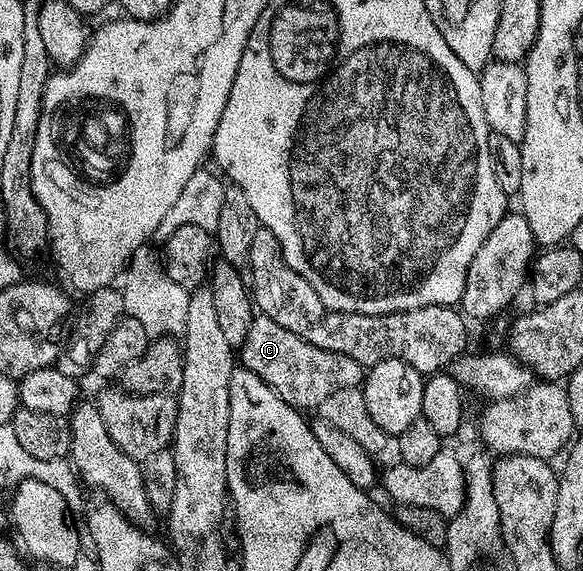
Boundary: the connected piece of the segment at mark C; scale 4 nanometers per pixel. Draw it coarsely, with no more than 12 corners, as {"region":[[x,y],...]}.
{"region":[[253,317],[238,362],[286,404],[315,411],[360,386],[358,360]]}

